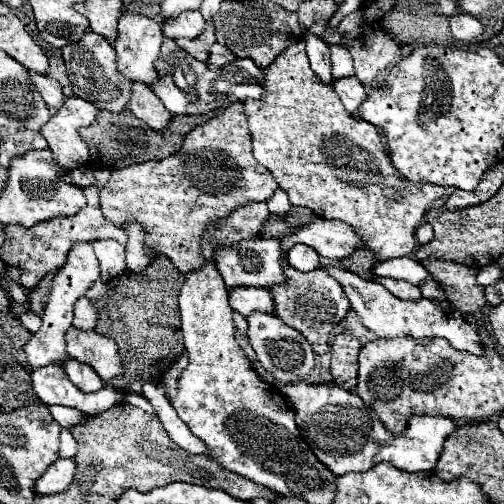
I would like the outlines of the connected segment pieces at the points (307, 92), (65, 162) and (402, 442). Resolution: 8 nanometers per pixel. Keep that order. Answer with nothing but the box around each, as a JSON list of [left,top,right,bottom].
[[243,40,445,262],[39,98,97,170],[281,384,455,476]]

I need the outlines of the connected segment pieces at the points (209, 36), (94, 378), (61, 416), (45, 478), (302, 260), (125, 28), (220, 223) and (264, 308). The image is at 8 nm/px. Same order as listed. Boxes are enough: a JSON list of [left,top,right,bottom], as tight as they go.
[[177,22,215,62],[65,360,103,392],[49,406,85,430],[35,458,75,494],[289,244,319,272],[113,12,163,86],[201,202,269,260],[229,286,275,316]]

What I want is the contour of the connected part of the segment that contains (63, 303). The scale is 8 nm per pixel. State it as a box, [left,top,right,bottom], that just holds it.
[25,242,99,368]

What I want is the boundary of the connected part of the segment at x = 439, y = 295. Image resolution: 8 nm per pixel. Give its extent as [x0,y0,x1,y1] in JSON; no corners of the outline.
[417,278,447,308]

